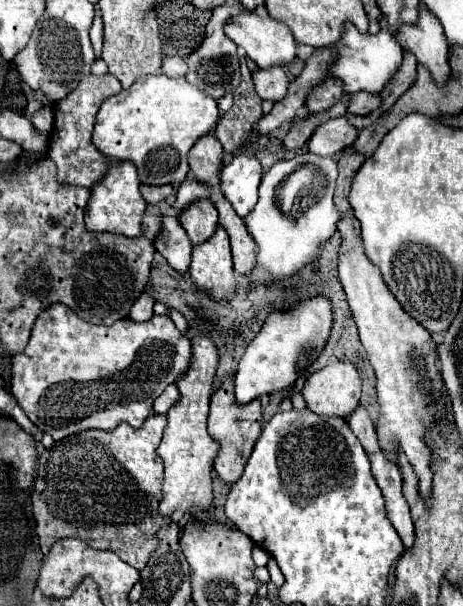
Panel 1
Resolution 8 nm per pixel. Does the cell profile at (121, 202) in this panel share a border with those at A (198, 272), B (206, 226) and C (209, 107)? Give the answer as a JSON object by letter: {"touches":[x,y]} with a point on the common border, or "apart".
{"A":"apart","B":"apart","C":{"touches":[133,164]}}

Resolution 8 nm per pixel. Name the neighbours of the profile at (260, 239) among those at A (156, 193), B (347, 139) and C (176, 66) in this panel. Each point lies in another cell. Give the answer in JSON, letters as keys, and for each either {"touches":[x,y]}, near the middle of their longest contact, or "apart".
{"A":"apart","B":{"touches":[321,155]},"C":"apart"}

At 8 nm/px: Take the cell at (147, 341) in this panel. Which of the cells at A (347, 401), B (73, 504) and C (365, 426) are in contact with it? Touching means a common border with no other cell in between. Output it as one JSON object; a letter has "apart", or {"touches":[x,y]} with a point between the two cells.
{"A":"apart","B":{"touches":[106,430]},"C":"apart"}

